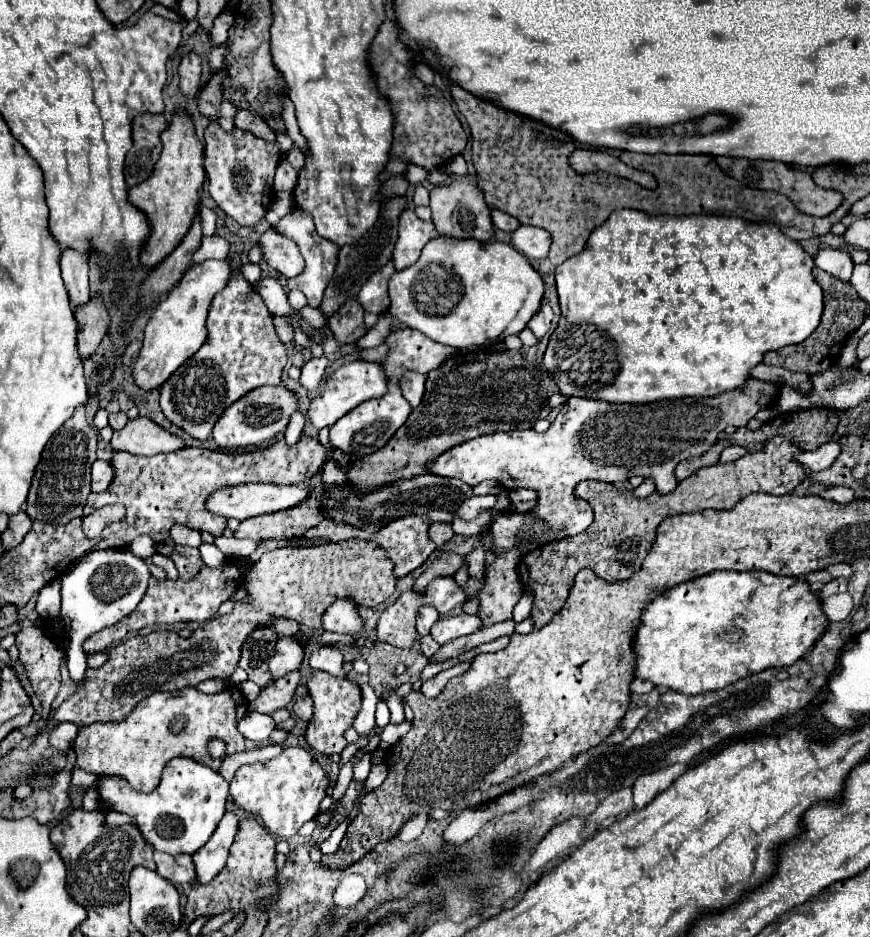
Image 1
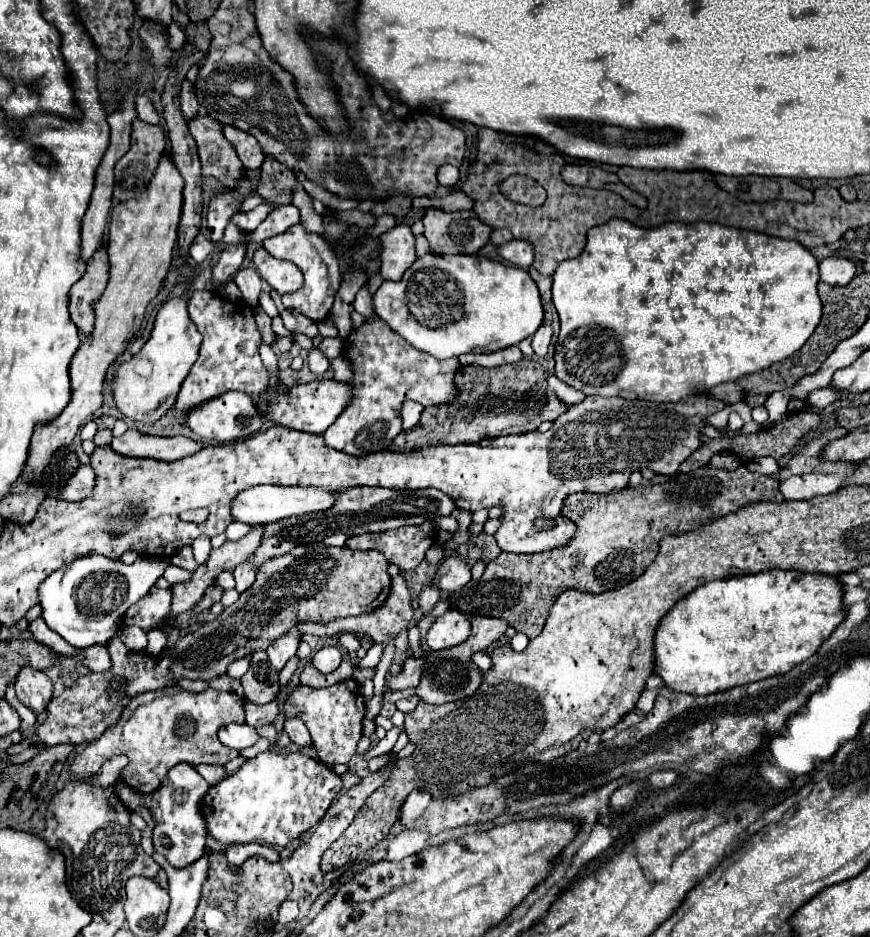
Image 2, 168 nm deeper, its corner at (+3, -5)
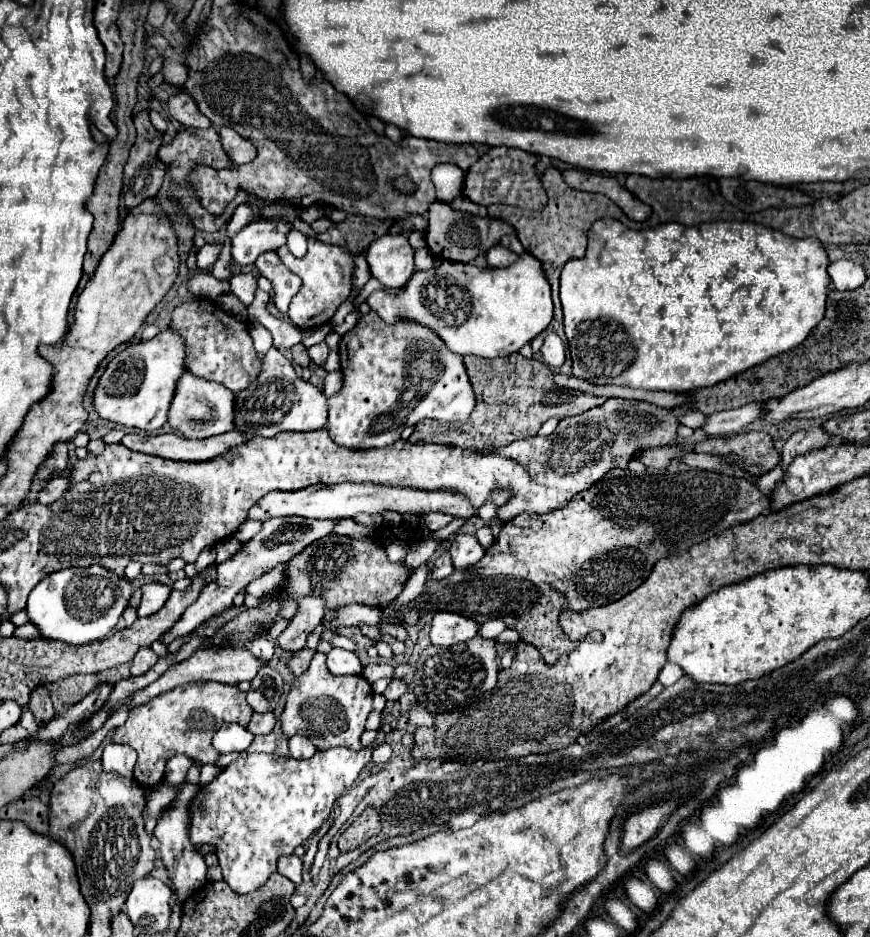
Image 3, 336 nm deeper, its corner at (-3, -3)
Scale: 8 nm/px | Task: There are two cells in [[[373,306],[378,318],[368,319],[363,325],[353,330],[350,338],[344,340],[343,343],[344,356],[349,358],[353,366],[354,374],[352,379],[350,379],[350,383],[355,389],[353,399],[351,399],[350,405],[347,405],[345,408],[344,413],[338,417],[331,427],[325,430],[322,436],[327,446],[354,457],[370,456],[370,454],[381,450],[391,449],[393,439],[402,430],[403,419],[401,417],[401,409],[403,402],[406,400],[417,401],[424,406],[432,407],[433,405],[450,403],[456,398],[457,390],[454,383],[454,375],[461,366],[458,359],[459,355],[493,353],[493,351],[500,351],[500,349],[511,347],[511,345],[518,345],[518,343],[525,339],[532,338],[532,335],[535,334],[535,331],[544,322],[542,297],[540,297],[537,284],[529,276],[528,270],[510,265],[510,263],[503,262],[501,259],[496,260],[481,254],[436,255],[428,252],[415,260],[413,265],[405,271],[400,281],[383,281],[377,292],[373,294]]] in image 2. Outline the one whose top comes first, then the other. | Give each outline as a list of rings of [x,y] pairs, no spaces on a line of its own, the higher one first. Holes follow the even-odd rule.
[[[428,252],[415,260],[400,281],[383,281],[373,294],[373,306],[376,316],[415,349],[441,360],[469,353],[493,353],[518,345],[532,338],[544,322],[542,297],[528,270],[481,254],[436,255]]]
[[[381,318],[368,319],[353,330],[343,344],[344,356],[349,358],[353,366],[354,374],[350,383],[355,393],[344,413],[322,436],[325,444],[337,451],[354,457],[365,457],[391,449],[393,439],[402,430],[403,402],[413,400],[432,407],[450,403],[456,398],[454,375],[461,366],[459,359],[436,359],[415,349]]]

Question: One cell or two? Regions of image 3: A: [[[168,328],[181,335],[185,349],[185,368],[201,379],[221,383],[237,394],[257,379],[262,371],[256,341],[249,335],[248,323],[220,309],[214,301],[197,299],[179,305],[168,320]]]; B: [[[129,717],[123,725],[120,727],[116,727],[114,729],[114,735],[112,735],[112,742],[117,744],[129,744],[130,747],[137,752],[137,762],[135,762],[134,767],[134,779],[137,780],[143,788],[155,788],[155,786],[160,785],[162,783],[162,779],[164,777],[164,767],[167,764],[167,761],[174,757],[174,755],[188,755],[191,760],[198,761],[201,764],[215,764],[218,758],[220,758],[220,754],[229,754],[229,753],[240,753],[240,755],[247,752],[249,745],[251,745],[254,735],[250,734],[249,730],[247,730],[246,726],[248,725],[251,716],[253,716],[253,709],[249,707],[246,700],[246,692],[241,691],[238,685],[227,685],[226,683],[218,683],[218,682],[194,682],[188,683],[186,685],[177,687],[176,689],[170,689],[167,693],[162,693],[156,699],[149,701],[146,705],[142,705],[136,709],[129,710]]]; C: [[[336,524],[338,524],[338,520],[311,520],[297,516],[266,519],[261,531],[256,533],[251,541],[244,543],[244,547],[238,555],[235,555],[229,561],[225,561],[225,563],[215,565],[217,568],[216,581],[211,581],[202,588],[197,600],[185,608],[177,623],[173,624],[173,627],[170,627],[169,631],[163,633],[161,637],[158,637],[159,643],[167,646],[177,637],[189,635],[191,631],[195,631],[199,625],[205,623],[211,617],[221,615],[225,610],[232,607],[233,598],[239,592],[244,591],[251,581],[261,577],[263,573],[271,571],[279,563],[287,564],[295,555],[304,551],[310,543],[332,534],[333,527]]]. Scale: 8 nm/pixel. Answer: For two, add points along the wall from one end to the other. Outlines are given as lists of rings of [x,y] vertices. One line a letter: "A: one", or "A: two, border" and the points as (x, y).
A: one
B: two, border (245, 726), (235, 722), (227, 722), (212, 736), (210, 743), (219, 754)
C: one

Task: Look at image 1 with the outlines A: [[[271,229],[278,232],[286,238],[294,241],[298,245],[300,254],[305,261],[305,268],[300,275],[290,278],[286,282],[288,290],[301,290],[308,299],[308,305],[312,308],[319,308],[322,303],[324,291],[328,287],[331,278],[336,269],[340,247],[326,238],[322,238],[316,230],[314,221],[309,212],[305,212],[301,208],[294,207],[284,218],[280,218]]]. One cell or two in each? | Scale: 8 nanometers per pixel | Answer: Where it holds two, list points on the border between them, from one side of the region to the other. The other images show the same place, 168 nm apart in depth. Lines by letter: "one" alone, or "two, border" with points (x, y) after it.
A: one

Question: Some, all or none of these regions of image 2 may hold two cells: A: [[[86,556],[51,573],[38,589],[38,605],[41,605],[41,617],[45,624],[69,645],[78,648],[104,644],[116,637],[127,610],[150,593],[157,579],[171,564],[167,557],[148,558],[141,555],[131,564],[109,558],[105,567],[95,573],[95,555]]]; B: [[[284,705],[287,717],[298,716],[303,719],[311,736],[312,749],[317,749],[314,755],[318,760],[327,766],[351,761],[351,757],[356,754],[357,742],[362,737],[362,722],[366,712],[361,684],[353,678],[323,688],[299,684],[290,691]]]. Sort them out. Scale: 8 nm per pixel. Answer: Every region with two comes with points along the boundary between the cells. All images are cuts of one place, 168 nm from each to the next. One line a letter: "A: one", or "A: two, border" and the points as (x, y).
A: one
B: one

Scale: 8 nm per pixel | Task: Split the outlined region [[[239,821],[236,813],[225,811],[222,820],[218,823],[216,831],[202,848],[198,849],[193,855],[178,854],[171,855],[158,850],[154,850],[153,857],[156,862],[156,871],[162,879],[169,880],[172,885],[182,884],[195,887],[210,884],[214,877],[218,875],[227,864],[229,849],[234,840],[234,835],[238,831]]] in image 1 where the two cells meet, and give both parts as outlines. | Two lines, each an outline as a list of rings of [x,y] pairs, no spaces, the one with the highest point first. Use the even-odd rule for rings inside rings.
[[[225,811],[210,840],[192,855],[196,878],[190,887],[210,884],[214,877],[224,869],[238,826],[236,813]]]
[[[154,850],[153,857],[156,862],[156,871],[162,879],[169,880],[172,885],[191,885],[196,878],[192,855],[171,855]]]

